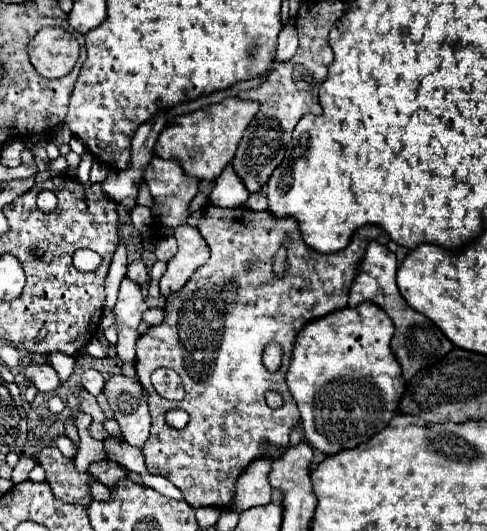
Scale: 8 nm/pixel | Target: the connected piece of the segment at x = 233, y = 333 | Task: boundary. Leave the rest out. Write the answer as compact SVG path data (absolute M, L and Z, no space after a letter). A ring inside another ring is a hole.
M207 204L203 216L197 224L197 230L203 234L205 242L211 248L211 258L203 264L189 282L179 290L167 296L165 318L161 324L151 326L147 334L137 340L137 376L143 388L149 392L149 410L151 410L151 436L143 446L143 456L149 474L163 474L169 478L183 494L185 502L193 508L197 506L227 506L231 504L231 496L235 492L235 480L247 468L249 462L273 456L275 452L265 452L263 442L271 442L277 446L289 444L291 430L299 424L299 410L295 400L291 398L285 386L285 372L289 366L289 356L293 350L293 342L297 332L319 316L325 316L333 310L347 306L347 294L357 264L365 252L367 242L373 238L381 244L389 244L387 232L375 224L361 226L351 242L333 254L319 254L313 248L307 248L299 224L291 220L291 216L271 216L269 210L255 212L247 206L241 208L217 208ZM291 234L293 240L287 248L287 274L275 276L273 258L283 242L283 236ZM269 342L277 342L283 350L283 362L277 372L269 372L263 364L263 350ZM157 368L175 370L185 386L185 398L181 402L171 402L161 398L151 384L151 374ZM267 392L279 392L283 396L283 406L273 410L265 402ZM169 410L187 410L189 422L185 428L177 430L165 424L165 414Z

